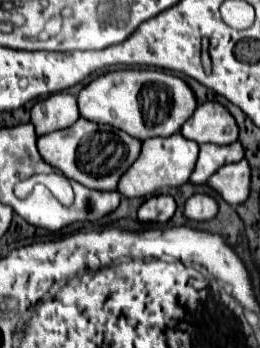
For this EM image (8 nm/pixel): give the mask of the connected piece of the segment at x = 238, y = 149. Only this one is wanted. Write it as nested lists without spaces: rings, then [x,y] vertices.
[[[239,142],[229,144],[229,146],[213,146],[213,144],[205,144],[199,146],[199,158],[195,164],[195,170],[189,178],[191,184],[205,184],[209,180],[209,176],[213,172],[217,172],[221,166],[231,164],[231,162],[239,162],[243,160],[243,146]]]

